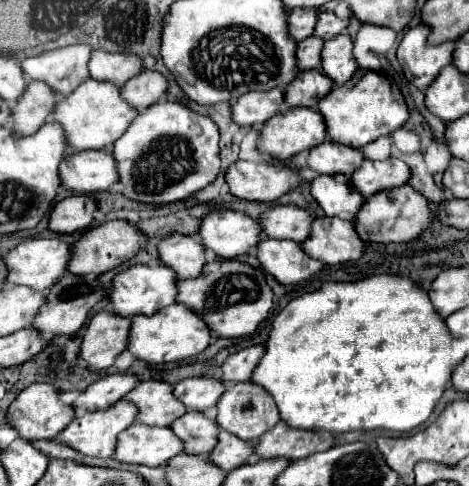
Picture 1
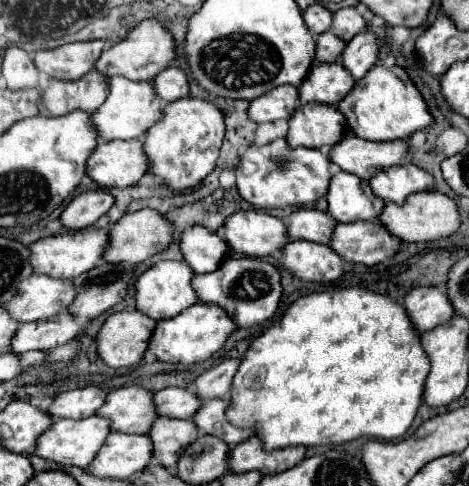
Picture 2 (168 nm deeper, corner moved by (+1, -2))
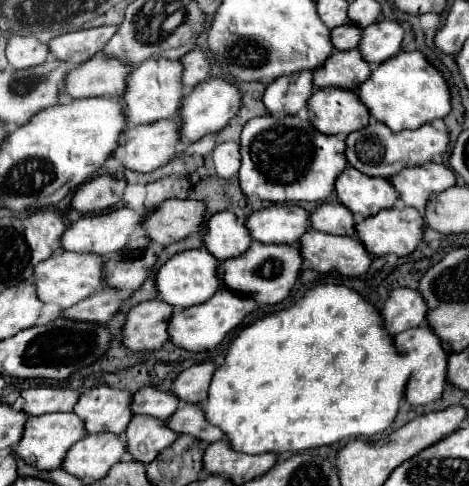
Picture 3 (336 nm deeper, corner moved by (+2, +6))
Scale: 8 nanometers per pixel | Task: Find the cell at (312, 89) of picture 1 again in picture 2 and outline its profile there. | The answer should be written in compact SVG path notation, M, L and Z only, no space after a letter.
M315 64L299 88L299 98L301 104L325 102L335 106L353 86L355 80L351 80L351 74L343 68L343 64Z

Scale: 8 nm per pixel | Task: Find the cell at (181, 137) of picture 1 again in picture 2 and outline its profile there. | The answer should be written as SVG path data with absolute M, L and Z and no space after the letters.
M181 98L163 108L163 120L157 122L143 142L143 150L149 158L149 174L163 178L163 184L175 192L197 186L207 174L213 172L219 148L225 136L225 116L209 100Z

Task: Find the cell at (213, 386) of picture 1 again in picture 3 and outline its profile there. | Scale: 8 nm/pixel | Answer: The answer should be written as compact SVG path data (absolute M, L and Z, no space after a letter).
M154 386L134 392L134 414L148 414L160 420L168 420L178 410L180 398L174 392L162 392Z

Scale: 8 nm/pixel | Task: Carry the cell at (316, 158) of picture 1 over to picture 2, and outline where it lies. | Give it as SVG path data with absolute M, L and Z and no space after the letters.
M345 136L343 142L335 144L329 152L329 158L349 174L355 174L363 180L371 180L375 172L387 170L389 166L403 164L409 158L411 146L409 140L393 142L371 142L359 136Z

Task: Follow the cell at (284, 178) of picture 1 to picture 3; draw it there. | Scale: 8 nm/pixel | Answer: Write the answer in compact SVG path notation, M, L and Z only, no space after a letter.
M304 116L254 118L244 126L240 146L240 188L246 196L258 196L274 204L324 202L338 174L346 168L344 140L316 132Z

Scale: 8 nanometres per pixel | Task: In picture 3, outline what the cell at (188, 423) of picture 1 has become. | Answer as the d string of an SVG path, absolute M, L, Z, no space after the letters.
M146 414L134 416L130 428L126 430L128 452L144 464L150 464L164 448L174 444L176 438L178 432L168 428L166 420L156 420Z

